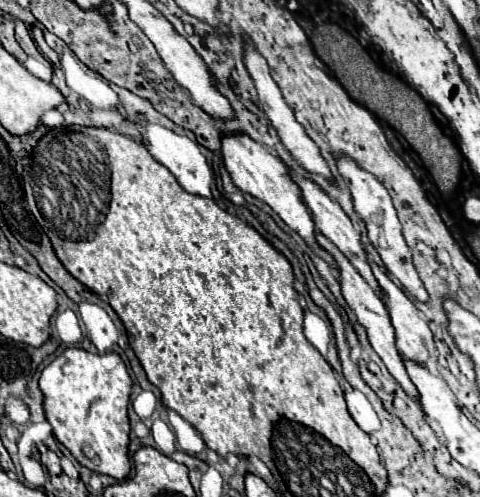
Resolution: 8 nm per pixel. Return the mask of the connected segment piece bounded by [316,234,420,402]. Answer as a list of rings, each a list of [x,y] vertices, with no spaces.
[[[318,234],[316,238],[318,238],[318,244],[320,244],[324,250],[328,250],[328,252],[336,258],[336,262],[338,262],[338,266],[340,266],[340,286],[342,286],[342,294],[344,294],[346,302],[350,304],[350,308],[354,310],[358,322],[368,330],[368,340],[370,340],[374,352],[382,358],[382,362],[386,364],[388,372],[398,380],[398,384],[404,388],[404,392],[406,392],[412,400],[418,402],[420,398],[416,398],[416,386],[412,386],[412,380],[408,378],[408,372],[404,370],[402,354],[400,354],[398,348],[396,348],[396,332],[392,330],[392,322],[390,322],[390,318],[388,318],[388,308],[386,308],[384,302],[374,294],[374,290],[364,282],[364,278],[360,278],[360,274],[356,274],[356,268],[348,262],[348,258],[344,258],[344,254],[340,254],[340,250],[336,250],[336,246],[332,246],[332,242],[328,242],[328,238],[324,238],[322,234]]]

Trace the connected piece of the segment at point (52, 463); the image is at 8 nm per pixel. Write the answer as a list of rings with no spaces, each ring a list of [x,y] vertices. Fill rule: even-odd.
[[[51,450],[41,454],[41,463],[47,468],[52,476],[59,475],[62,472],[60,458]]]

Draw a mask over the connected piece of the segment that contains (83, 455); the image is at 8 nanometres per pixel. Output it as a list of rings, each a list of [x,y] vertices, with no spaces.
[[[66,348],[58,358],[54,358],[40,374],[38,386],[44,396],[44,414],[46,420],[54,428],[54,436],[60,444],[64,444],[70,454],[86,468],[98,474],[112,476],[116,480],[122,480],[130,472],[130,458],[128,458],[128,434],[130,434],[130,422],[128,422],[128,402],[130,402],[130,390],[132,380],[126,370],[124,360],[116,352],[108,354],[90,354],[84,348]]]

